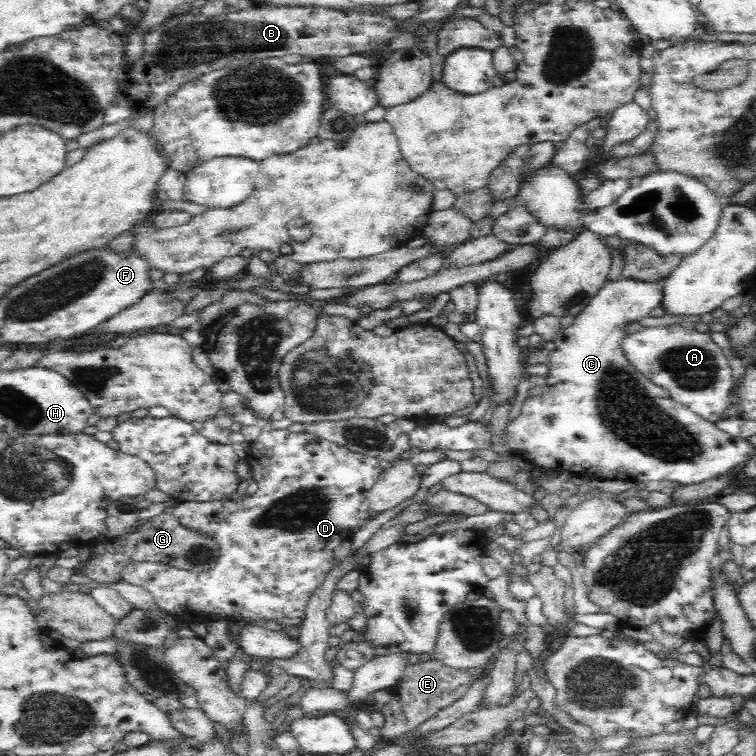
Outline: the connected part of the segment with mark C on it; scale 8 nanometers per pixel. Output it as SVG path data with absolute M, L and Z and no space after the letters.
M620 278L620 280L607 281L592 297L592 300L584 307L584 310L577 314L571 326L564 328L558 332L553 339L556 349L549 354L548 374L546 374L546 386L541 387L541 393L537 396L527 397L521 407L521 412L517 418L510 421L508 424L508 445L515 456L528 458L530 463L536 462L536 458L532 460L532 454L548 454L552 456L558 464L560 464L559 472L563 474L565 470L571 474L584 476L595 480L620 481L626 485L633 485L637 482L652 482L652 481L668 481L673 482L675 486L687 486L688 484L698 484L716 478L719 474L724 474L728 469L742 466L746 460L750 459L754 452L751 452L755 447L742 437L732 437L729 433L722 431L716 427L715 423L704 420L701 416L694 414L687 406L672 400L667 390L656 386L652 381L649 381L643 374L640 374L625 357L621 350L620 340L626 335L626 326L630 322L638 322L638 320L648 316L648 313L656 306L660 307L664 300L664 289L661 282L644 282L632 278Z

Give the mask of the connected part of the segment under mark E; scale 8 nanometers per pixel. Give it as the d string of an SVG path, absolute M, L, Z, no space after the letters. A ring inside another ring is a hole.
M434 658L406 666L405 676L402 678L404 682L392 689L392 700L381 709L385 717L381 739L396 741L402 734L415 731L426 720L460 700L471 688L474 678L475 673L454 669ZM401 713L404 713L405 720L401 720Z

